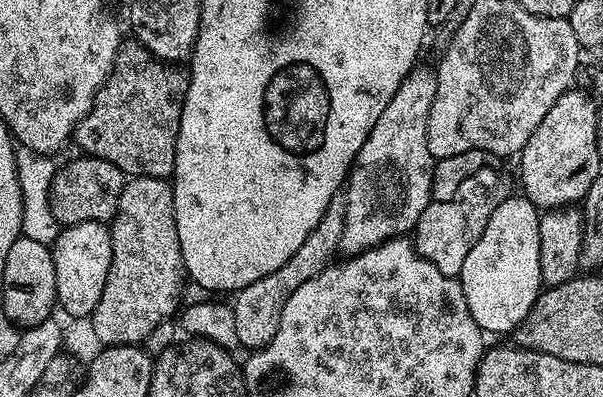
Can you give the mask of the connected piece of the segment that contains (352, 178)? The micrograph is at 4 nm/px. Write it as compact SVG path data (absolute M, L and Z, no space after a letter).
M415 65L404 77L400 89L388 101L388 109L380 113L376 125L368 133L364 145L360 149L354 166L344 184L344 233L341 250L347 256L358 255L390 239L406 237L413 232L420 221L424 209L432 202L432 173L436 162L434 154L428 149L428 113L432 109L432 101L436 101L436 81L438 72L433 66Z

